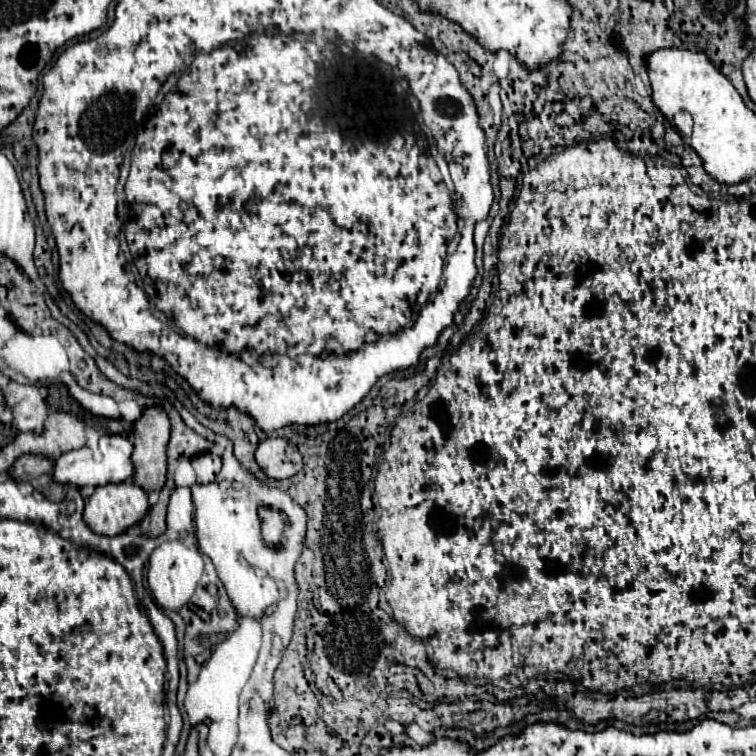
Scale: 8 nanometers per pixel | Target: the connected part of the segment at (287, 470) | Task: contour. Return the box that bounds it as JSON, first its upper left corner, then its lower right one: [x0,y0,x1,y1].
[256,439,302,479]

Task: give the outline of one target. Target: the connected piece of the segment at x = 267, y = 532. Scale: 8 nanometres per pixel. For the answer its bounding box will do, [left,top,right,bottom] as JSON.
[260,509,286,545]

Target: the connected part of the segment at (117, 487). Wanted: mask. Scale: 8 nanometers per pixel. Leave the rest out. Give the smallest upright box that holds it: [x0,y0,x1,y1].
[82,481,148,537]

